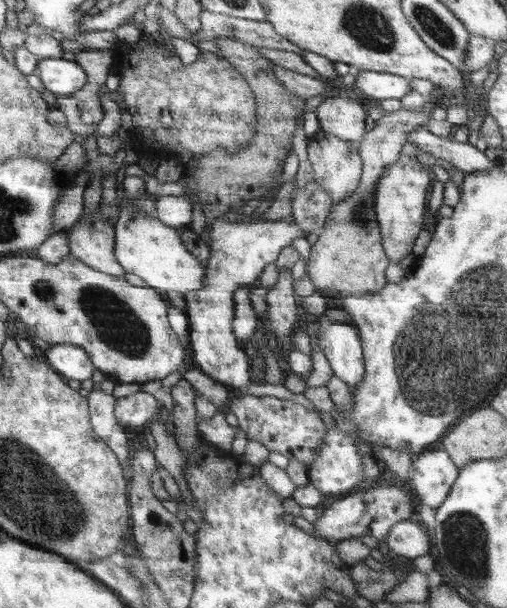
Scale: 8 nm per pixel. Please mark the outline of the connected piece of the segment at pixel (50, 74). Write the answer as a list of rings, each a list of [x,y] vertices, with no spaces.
[[[64,58],[39,60],[36,71],[43,87],[55,96],[70,96],[83,88],[87,81],[85,70],[74,61]]]

